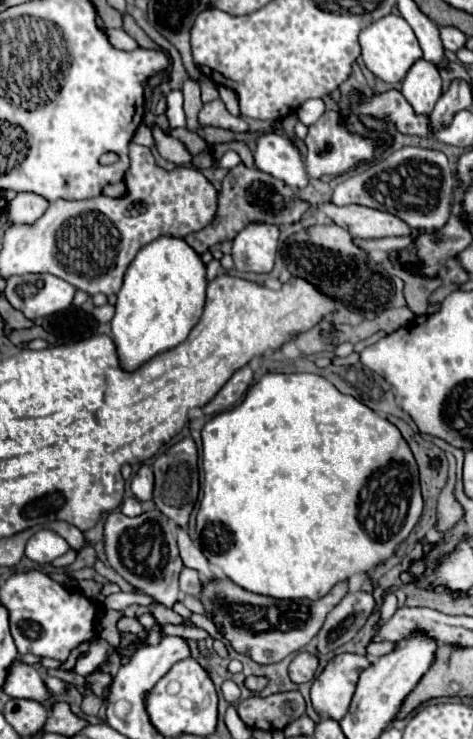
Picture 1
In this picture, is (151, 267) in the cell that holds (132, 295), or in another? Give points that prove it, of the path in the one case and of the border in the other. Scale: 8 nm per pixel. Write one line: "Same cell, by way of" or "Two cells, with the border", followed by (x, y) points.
Same cell, by way of (145, 284)

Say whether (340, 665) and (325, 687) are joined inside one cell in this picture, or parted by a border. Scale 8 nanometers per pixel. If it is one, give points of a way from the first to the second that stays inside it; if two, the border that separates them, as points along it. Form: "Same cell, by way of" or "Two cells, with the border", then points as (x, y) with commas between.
Same cell, by way of (337, 677)

